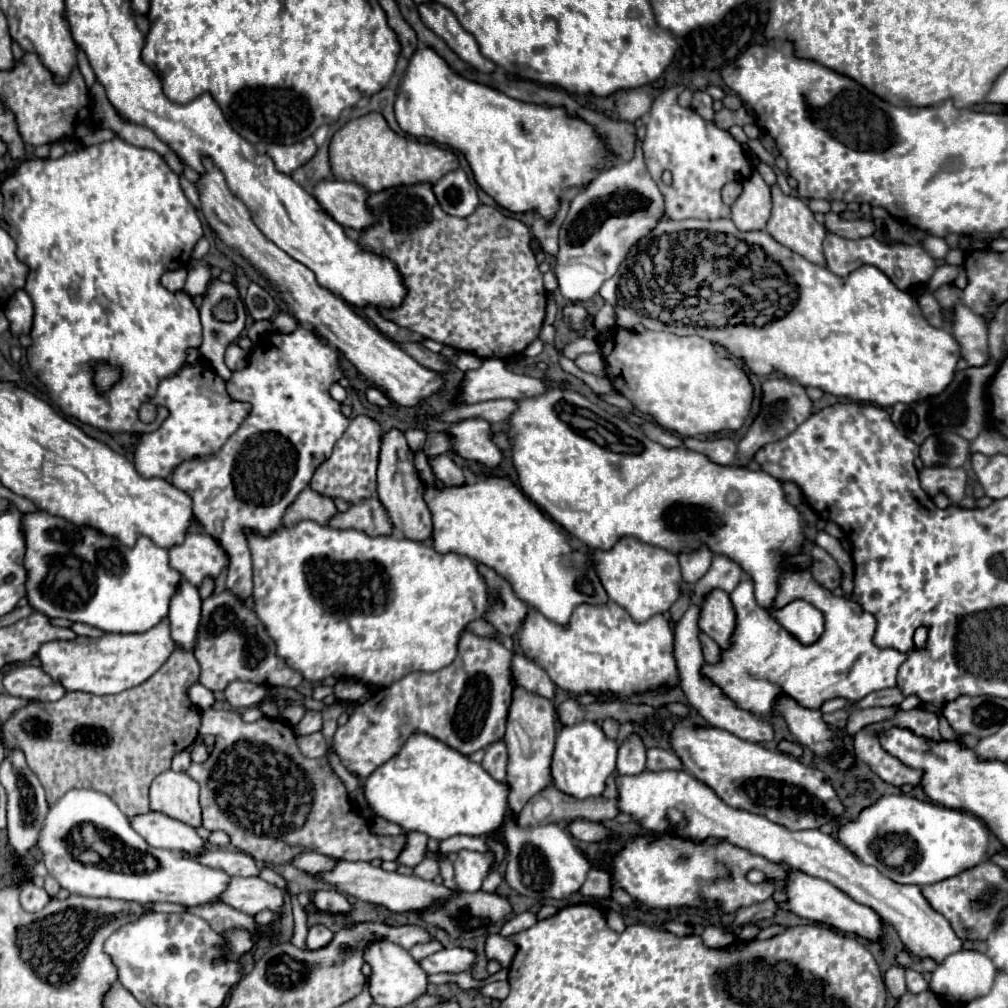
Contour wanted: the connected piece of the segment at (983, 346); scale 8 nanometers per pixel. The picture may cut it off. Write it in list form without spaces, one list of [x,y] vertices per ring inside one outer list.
[[[957,304],[955,308],[955,324],[951,326],[951,334],[961,346],[961,356],[969,366],[981,368],[989,362],[987,348],[987,322],[983,316],[977,316],[973,310]]]

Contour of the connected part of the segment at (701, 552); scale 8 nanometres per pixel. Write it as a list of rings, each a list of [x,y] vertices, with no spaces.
[[[701,544],[695,552],[679,554],[679,564],[681,564],[683,582],[687,582],[689,586],[693,586],[693,584],[709,570],[711,558],[713,558],[713,552],[711,552],[705,544]]]

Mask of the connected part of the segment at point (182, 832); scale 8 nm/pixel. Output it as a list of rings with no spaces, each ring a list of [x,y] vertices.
[[[161,812],[135,814],[133,818],[129,818],[129,822],[133,830],[141,834],[147,840],[147,844],[153,848],[183,850],[189,854],[203,852],[203,840],[191,826],[175,818],[169,818]]]

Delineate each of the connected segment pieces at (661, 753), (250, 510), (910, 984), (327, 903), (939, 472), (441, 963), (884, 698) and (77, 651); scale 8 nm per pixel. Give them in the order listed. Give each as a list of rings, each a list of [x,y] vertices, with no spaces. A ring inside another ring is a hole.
[[[649,748],[647,750],[647,770],[681,770],[683,764],[677,756],[663,748]]]
[[[297,326],[293,334],[271,334],[263,342],[257,342],[251,352],[247,368],[233,372],[227,382],[227,394],[235,402],[251,404],[247,418],[241,422],[235,434],[221,446],[219,452],[211,456],[195,456],[181,462],[171,478],[171,484],[183,490],[193,500],[193,514],[201,522],[203,530],[221,540],[225,552],[229,554],[229,576],[225,588],[235,594],[239,600],[247,600],[253,592],[251,580],[251,552],[245,540],[243,530],[255,530],[261,534],[271,534],[281,526],[285,508],[297,498],[297,494],[309,486],[313,472],[331,456],[335,442],[343,436],[349,426],[349,420],[341,414],[341,404],[329,396],[329,388],[343,376],[337,364],[337,350],[329,344],[323,344],[309,328]],[[213,490],[219,490],[219,496],[209,500]]]
[[[911,970],[911,976],[907,976],[907,988],[909,988],[909,992],[923,992],[923,990],[927,990],[927,982],[919,972]]]
[[[317,890],[313,896],[313,904],[317,906],[317,910],[329,912],[329,914],[349,914],[351,910],[345,894],[337,890]]]
[[[931,466],[919,472],[921,488],[933,498],[943,492],[953,504],[959,504],[965,496],[967,474],[963,468],[947,468],[947,466]]]
[[[451,948],[451,950],[439,950],[423,960],[419,960],[419,966],[425,974],[437,974],[437,972],[469,972],[475,964],[475,952],[467,948]]]
[[[887,688],[867,694],[863,700],[857,702],[859,708],[873,708],[873,706],[895,706],[903,702],[903,694],[899,688]]]
[[[163,618],[157,626],[139,634],[103,634],[99,638],[77,636],[73,640],[45,642],[37,650],[41,670],[55,682],[61,682],[65,692],[89,692],[95,696],[119,694],[127,688],[149,680],[171,656],[175,642],[171,638],[169,620]]]

